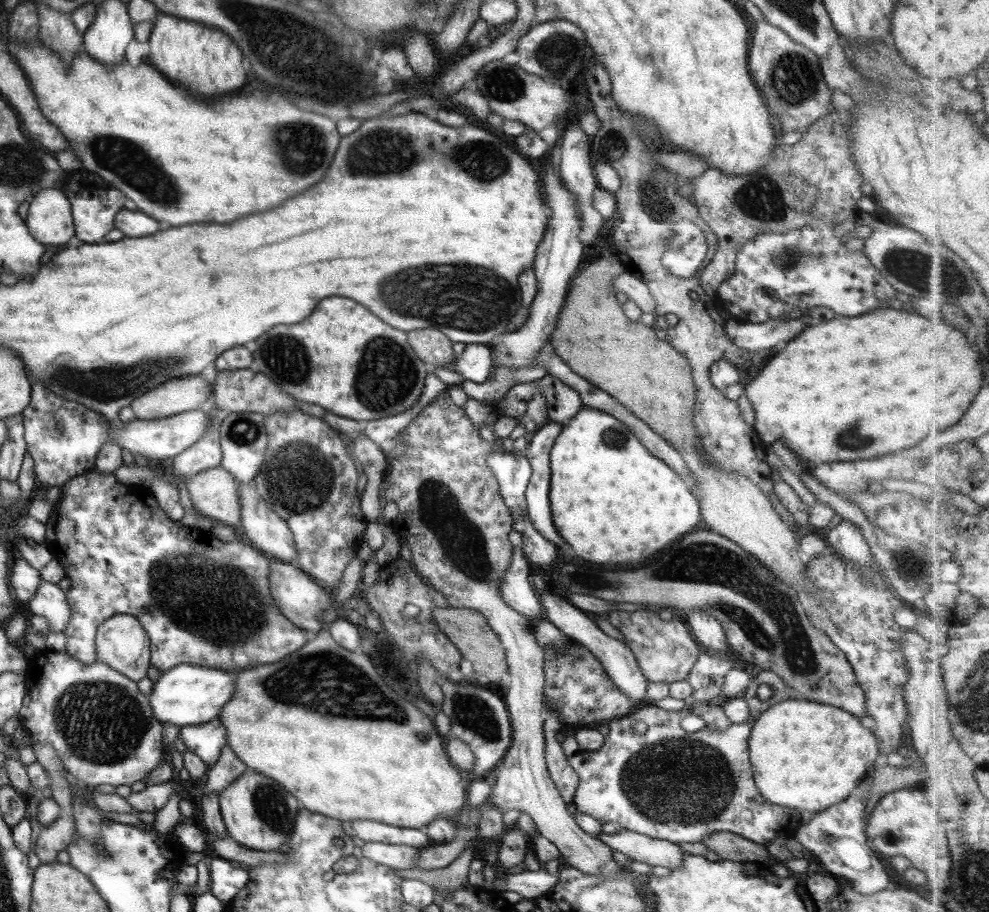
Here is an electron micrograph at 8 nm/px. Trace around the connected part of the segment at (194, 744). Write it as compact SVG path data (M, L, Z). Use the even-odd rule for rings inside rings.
M218 718L193 726L182 726L178 735L184 745L195 753L207 766L219 756L219 750L226 743L226 730Z

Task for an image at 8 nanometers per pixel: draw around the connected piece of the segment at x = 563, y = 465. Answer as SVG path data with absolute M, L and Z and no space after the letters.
M581 406L568 424L549 420L528 436L522 453L532 468L524 497L533 528L556 546L563 546L563 536L575 556L587 562L641 562L669 542L690 533L701 520L698 501L685 484L662 460L653 458L637 437L610 414Z

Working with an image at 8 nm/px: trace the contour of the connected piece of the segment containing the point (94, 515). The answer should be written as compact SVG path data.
M89 470L86 473L75 475L72 479L58 487L58 489L60 490L60 497L56 505L51 509L49 518L44 524L45 540L43 544L49 550L52 559L63 567L65 577L70 581L70 586L68 590L65 590L64 594L69 605L71 617L69 617L69 623L67 623L67 627L63 629L61 634L66 638L65 652L81 664L87 665L97 660L94 643L95 632L107 618L111 618L115 614L129 614L129 616L133 616L141 624L150 642L150 666L157 668L161 674L165 674L165 671L178 664L204 666L233 673L235 670L249 669L277 662L277 660L280 661L284 656L299 650L307 642L305 631L288 622L281 615L280 610L275 606L271 595L269 595L269 577L267 577L267 572L269 572L267 562L269 560L265 555L257 556L255 562L247 562L247 558L245 558L245 562L241 562L237 556L229 554L223 548L211 548L211 542L205 536L205 531L199 528L190 530L187 527L178 525L177 521L170 519L165 514L165 511L158 506L158 502L149 492L148 487L139 487L137 484L121 484L117 482L117 479L112 474L101 474L95 470Z

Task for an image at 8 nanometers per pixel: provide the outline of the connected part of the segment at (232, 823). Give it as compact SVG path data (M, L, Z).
M248 770L218 793L218 805L226 833L249 850L285 852L285 842L299 806L297 800L272 778Z

